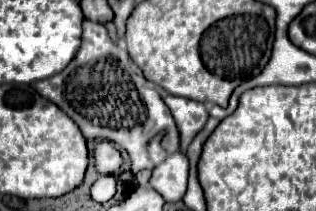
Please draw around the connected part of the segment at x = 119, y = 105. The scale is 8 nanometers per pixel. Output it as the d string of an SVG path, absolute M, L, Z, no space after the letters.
M83 20L81 48L75 58L59 74L31 86L75 120L87 140L107 138L125 148L131 156L131 172L137 174L143 168L157 168L167 156L179 150L179 132L175 120L171 120L171 112L167 112L157 90L145 84L147 80L135 68L129 54L109 40L107 28Z

